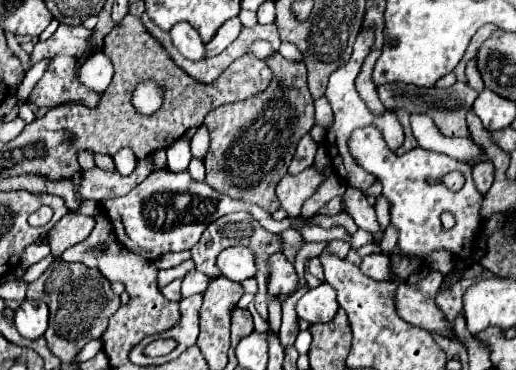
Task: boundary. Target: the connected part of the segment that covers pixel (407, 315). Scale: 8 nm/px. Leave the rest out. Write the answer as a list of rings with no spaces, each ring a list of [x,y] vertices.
[[[436,270],[430,272],[426,280],[422,280],[416,286],[400,284],[396,292],[396,306],[398,314],[418,328],[424,328],[432,334],[444,336],[444,338],[456,338],[450,322],[442,314],[442,310],[436,306],[436,284],[442,284],[444,276]]]

